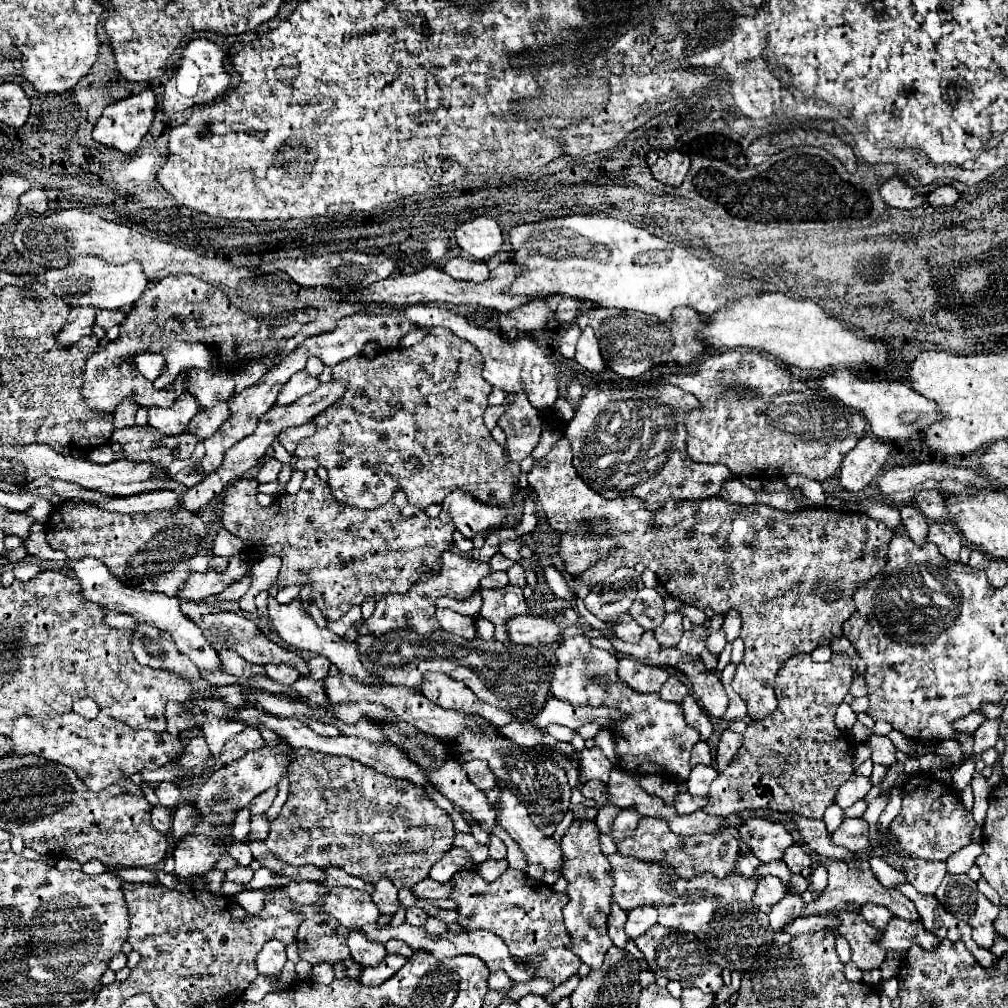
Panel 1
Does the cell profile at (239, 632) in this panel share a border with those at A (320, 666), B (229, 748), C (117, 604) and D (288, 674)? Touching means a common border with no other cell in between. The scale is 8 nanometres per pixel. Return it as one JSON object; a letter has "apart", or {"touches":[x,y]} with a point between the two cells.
{"A":{"touches":[307,668]},"B":"apart","C":{"touches":[197,626]},"D":{"touches":[287,665]}}

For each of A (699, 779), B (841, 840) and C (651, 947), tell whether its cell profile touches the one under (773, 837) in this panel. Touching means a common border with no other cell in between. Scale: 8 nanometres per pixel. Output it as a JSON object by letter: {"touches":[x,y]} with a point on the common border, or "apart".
{"A":"apart","B":"apart","C":"apart"}

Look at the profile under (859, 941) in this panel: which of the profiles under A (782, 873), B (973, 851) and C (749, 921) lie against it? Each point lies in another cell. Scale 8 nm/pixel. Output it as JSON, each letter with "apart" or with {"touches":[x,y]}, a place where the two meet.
{"A":"apart","B":"apart","C":"apart"}

